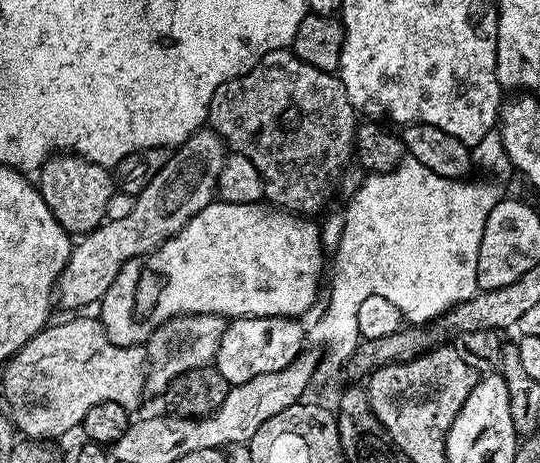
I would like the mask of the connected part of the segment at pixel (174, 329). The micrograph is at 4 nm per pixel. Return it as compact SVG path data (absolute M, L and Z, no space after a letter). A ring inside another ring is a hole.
M180 314L178 318L169 318L159 329L153 331L147 343L147 386L150 391L164 392L176 377L185 372L208 366L216 359L219 340L223 340L227 322L220 314Z

